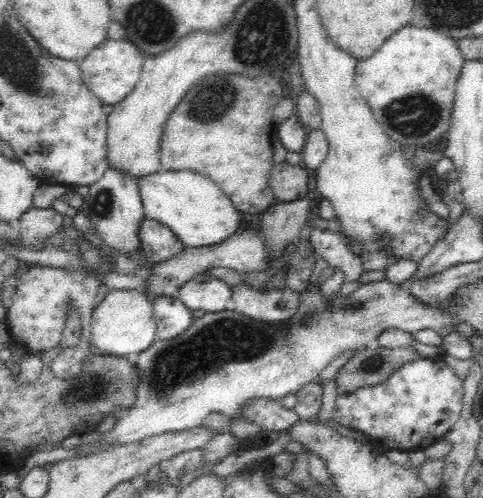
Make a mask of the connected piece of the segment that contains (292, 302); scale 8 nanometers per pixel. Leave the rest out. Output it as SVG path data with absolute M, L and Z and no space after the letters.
M248 282L229 286L234 310L254 320L282 324L298 310L300 293L288 287L284 290L264 291L256 289Z

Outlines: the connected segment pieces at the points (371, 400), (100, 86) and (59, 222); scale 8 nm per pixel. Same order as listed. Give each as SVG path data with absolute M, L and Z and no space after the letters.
M420 357L396 368L380 384L338 395L332 420L380 440L384 450L412 451L443 439L461 418L462 409L463 381L444 359Z
M108 38L79 61L82 81L86 88L89 88L90 92L102 101L103 105L122 102L140 80L145 59L143 52L132 42Z
M30 206L22 216L18 218L20 235L24 237L24 245L32 250L38 250L52 234L63 228L65 216L54 210L40 210Z

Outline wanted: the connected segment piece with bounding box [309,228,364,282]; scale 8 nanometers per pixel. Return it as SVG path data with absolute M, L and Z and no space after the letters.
M313 228L309 240L318 257L333 269L344 272L345 281L354 282L364 273L360 256L347 247L341 234L328 229Z

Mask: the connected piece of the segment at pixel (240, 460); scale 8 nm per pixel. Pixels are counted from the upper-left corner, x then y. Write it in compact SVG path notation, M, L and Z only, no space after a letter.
M283 431L279 437L270 445L263 448L255 448L244 451L234 451L232 454L220 460L215 468L212 468L210 475L218 475L218 477L228 477L238 474L237 472L244 468L248 463L258 459L271 457L272 455L281 453L284 446L290 442L288 431Z

